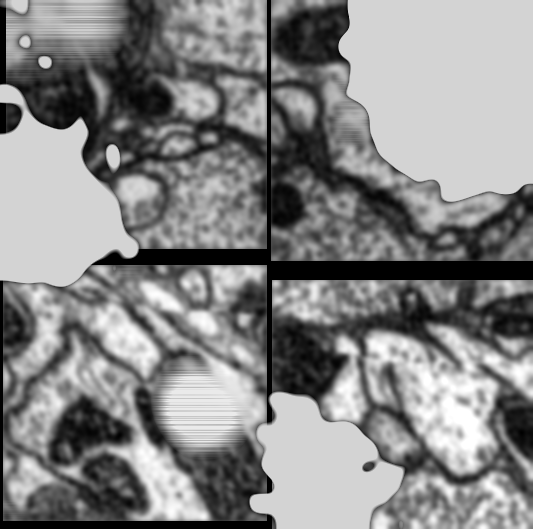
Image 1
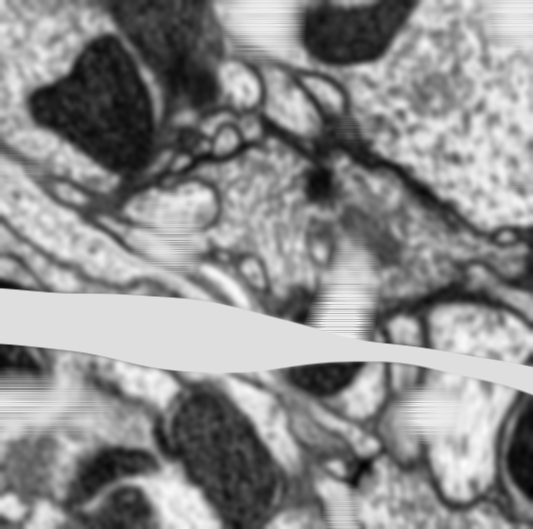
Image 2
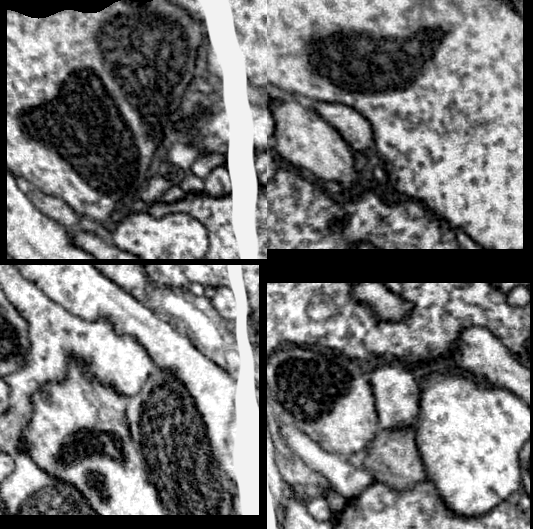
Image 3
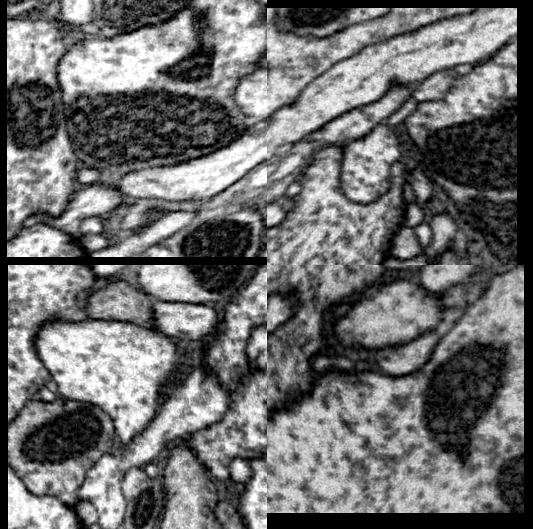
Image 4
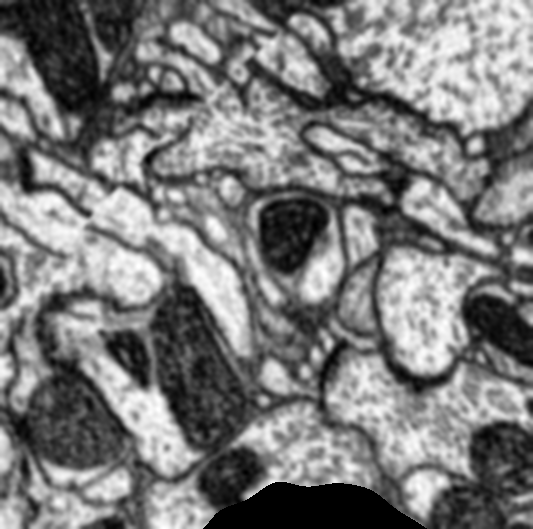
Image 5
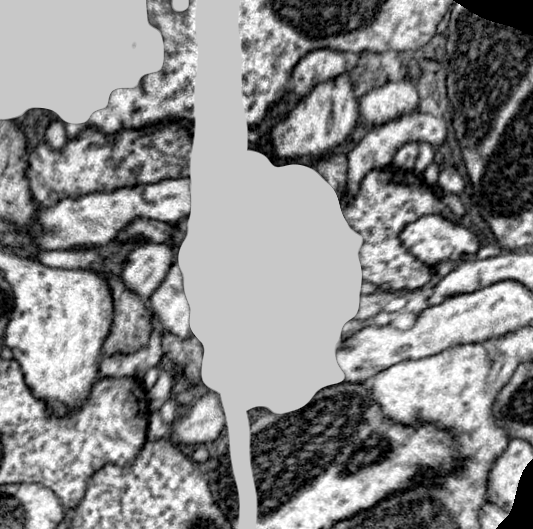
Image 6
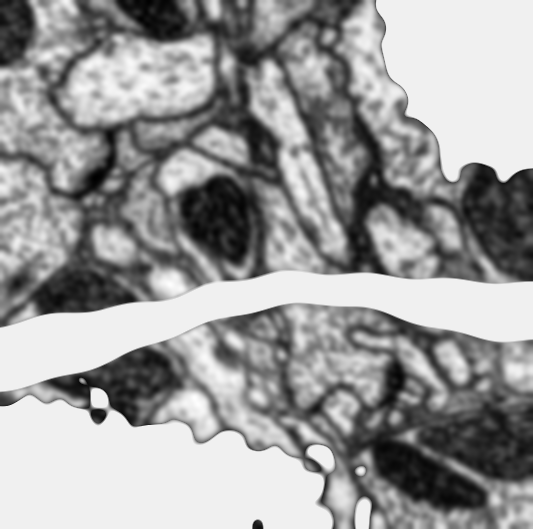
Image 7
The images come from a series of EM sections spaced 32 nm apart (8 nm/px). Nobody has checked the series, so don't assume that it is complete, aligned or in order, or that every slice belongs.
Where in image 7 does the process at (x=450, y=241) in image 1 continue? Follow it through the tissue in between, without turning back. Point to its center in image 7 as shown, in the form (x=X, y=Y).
(x=328, y=34)

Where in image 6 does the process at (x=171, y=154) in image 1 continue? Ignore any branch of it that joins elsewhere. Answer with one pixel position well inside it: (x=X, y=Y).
(x=406, y=157)

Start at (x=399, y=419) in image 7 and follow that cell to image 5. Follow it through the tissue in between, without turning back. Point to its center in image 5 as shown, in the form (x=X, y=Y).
(x=123, y=93)

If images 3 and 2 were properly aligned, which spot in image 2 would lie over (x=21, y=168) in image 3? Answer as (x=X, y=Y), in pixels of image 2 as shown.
(x=31, y=153)

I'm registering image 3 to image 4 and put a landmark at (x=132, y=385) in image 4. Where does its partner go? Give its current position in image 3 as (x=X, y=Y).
(x=488, y=421)

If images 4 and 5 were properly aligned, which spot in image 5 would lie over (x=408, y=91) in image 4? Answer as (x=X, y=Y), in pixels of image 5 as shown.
(x=36, y=156)

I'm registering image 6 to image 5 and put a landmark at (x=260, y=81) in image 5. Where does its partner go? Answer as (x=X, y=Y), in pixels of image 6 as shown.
(x=340, y=160)

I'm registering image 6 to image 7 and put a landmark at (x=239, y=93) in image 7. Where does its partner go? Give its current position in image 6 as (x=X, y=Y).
(x=84, y=250)

